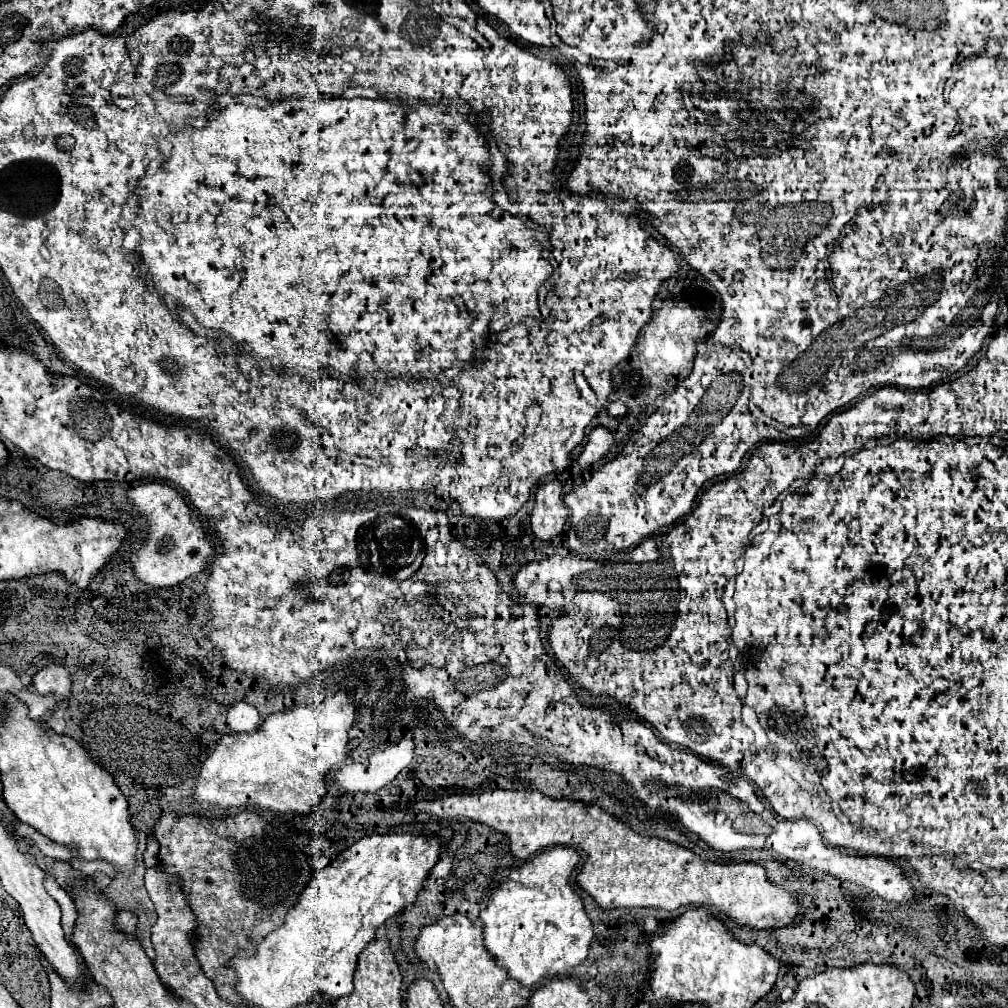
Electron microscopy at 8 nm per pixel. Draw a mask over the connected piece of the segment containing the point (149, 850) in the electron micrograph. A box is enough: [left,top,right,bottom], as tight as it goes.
[143,836,159,868]

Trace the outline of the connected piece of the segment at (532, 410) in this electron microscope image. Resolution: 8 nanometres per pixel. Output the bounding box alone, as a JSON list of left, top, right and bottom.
[526,404,542,428]

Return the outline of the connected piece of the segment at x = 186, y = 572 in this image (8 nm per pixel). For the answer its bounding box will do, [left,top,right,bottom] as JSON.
[126,484,214,588]

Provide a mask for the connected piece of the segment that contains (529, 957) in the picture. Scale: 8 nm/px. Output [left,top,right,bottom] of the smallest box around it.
[480,848,592,990]

